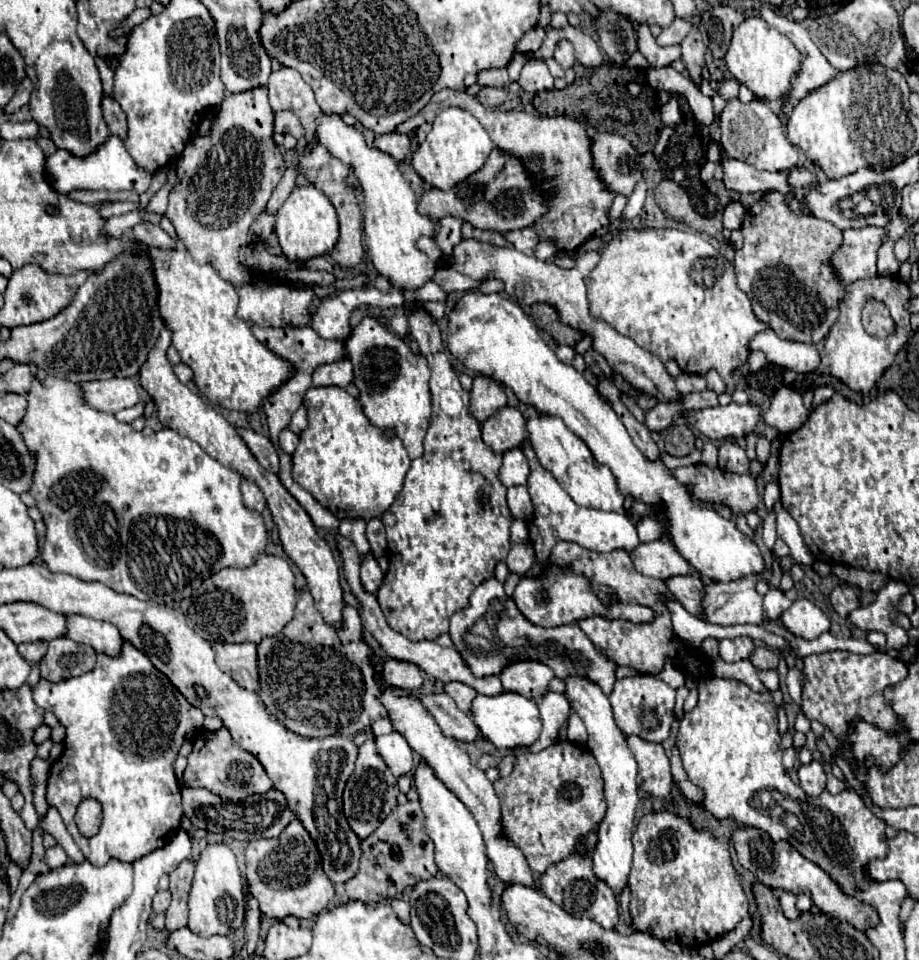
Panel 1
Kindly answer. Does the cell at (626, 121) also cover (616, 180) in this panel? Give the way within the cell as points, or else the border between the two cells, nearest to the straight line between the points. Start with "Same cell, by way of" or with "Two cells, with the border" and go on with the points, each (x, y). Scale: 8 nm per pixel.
Two cells, with the border (593, 133), (613, 133), (618, 134), (619, 136), (624, 136), (632, 142), (631, 146), (633, 146), (633, 148), (635, 148), (635, 150), (641, 155)

